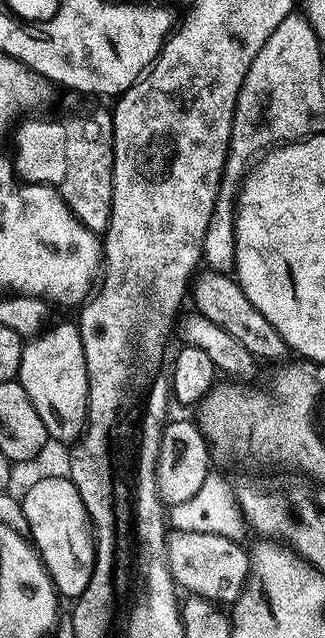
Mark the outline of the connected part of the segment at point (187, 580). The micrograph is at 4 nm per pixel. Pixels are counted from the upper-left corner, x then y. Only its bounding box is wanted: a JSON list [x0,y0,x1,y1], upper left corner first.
[166,531,250,604]

